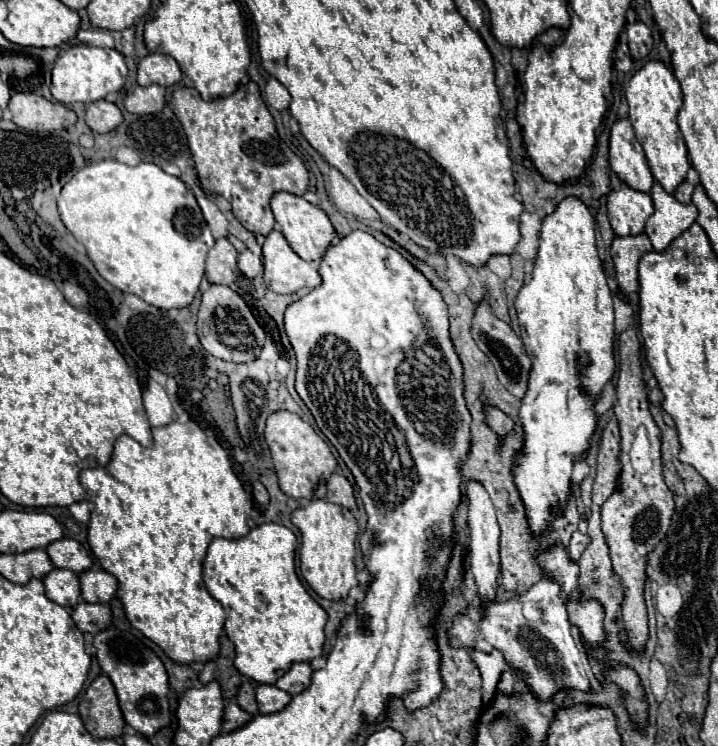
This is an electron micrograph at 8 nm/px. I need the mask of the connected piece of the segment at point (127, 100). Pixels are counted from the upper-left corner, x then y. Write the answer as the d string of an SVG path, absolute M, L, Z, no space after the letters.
M158 84L152 86L138 86L132 94L124 96L124 106L132 114L156 114L166 104L166 90Z

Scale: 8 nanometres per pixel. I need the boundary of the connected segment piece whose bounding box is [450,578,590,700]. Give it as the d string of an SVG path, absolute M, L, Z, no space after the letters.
M542 578L526 594L510 602L490 602L482 612L478 628L468 614L458 616L454 628L450 630L450 636L450 642L454 646L468 646L474 650L480 648L482 652L498 648L504 654L506 662L528 674L526 682L542 700L548 700L558 690L590 688L584 660L572 636L572 624L564 598L560 594L560 584L550 578Z

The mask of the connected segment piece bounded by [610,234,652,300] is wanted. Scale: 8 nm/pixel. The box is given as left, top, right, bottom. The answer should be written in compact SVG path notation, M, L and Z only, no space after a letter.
M646 234L626 236L626 238L616 236L612 242L610 254L614 260L616 278L618 278L622 296L628 300L634 298L634 294L638 292L638 262L650 250L652 250L652 244Z

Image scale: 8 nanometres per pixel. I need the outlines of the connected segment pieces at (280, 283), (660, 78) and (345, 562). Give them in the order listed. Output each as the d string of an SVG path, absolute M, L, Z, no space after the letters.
M278 230L266 236L262 256L264 282L276 294L292 294L300 288L312 290L322 282L316 264L302 260Z
M648 62L644 64L628 82L626 86L626 102L630 106L630 122L634 126L636 140L642 144L648 166L654 174L654 180L666 190L674 192L684 180L690 168L688 148L684 144L682 132L678 128L676 116L682 106L682 88L674 74L662 62Z
M312 500L310 506L292 512L292 524L302 534L300 546L300 574L308 586L324 600L340 602L348 596L350 588L358 586L354 568L354 542L358 524L350 510L330 504L328 500Z

